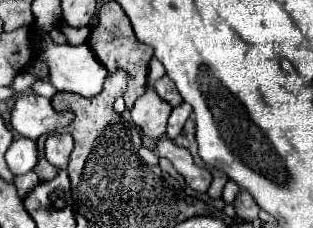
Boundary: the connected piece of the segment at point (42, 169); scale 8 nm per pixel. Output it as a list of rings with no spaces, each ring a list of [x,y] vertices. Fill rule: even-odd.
[[[40,136],[36,140],[36,146],[38,146],[38,166],[34,168],[34,172],[38,174],[40,182],[48,182],[48,180],[54,178],[54,166],[48,164],[48,160],[44,158],[44,140],[46,140],[46,136]]]

